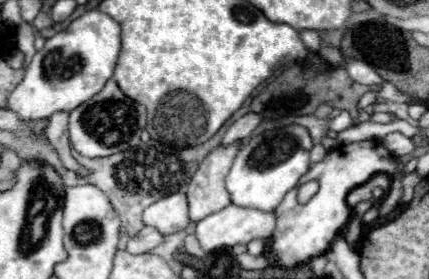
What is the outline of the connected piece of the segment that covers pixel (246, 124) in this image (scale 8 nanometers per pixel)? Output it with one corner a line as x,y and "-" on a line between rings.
249,112
245,116
241,116
239,120
235,120
229,130
225,132
225,138
223,138
223,144
231,144
235,140
245,140
253,134
253,130
261,124
261,114
255,114
255,112

